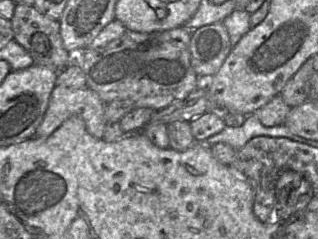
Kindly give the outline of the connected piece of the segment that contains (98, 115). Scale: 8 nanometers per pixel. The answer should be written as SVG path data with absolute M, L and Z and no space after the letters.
M55 86L42 122L33 137L49 137L69 117L79 115L86 124L90 135L102 139L106 126L105 105L98 94L88 87L71 89Z

